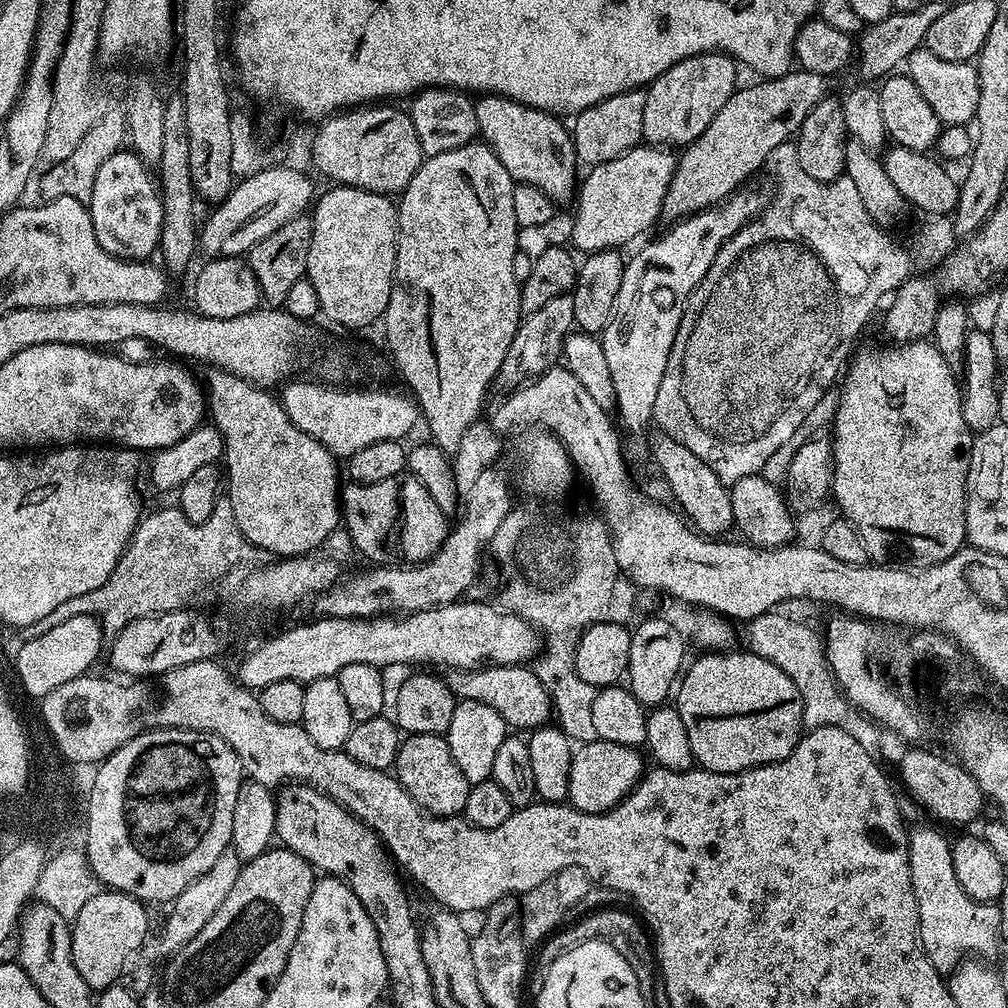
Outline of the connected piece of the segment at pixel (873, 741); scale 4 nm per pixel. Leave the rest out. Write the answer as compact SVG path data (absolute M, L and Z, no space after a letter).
M773 610L747 621L747 651L774 662L774 666L778 666L778 670L782 670L782 674L786 674L786 678L790 678L794 686L798 686L798 694L804 707L802 718L805 729L838 726L838 730L846 730L850 738L855 738L862 745L862 750L879 753L881 729L875 720L869 720L863 712L859 712L840 689L828 664L826 644L821 633L819 636L810 625L803 624L800 620L791 620L782 613L783 611Z

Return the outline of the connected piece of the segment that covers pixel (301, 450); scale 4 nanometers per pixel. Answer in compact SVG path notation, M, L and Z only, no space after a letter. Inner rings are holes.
M213 367L209 372L211 373L208 376L208 384L206 380L206 412L210 417L211 423L215 424L216 429L219 430L224 439L222 460L223 463L228 463L228 472L226 468L226 498L234 510L234 519L238 530L242 533L244 539L252 545L253 549L260 550L260 548L265 548L266 551L273 552L273 557L276 558L291 558L301 554L308 554L316 550L312 548L318 547L319 544L321 547L327 541L331 532L337 531L338 525L342 520L342 472L341 469L340 472L336 469L336 464L338 464L337 457L333 456L330 450L326 450L326 446L322 446L322 442L318 442L314 438L310 438L310 434L298 430L298 426L294 426L294 422L290 422L284 405L269 389L260 388L257 384L246 382L234 374L224 372L221 368Z

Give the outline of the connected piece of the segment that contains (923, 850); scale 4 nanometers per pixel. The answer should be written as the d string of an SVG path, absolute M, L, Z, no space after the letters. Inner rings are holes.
M912 828L908 834L908 857L910 858L910 878L912 879L912 885L914 886L914 898L916 899L916 905L918 906L918 922L920 923L920 941L924 947L924 953L930 958L930 962L939 972L942 974L951 974L962 960L967 960L972 957L976 958L988 958L988 955L995 953L998 948L998 941L1001 939L1000 935L1000 905L993 902L991 904L983 904L978 902L974 898L970 898L970 894L966 894L966 890L962 890L962 886L958 882L957 876L954 874L954 858L952 857L952 846L949 837L944 837L939 832L941 829L936 828Z

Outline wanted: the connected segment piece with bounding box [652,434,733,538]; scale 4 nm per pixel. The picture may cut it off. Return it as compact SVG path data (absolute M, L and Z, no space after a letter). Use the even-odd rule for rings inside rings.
M663 434L657 436L656 445L652 448L652 456L656 459L656 464L660 467L660 472L664 475L673 498L680 503L679 511L686 517L687 523L701 536L723 537L723 532L733 527L729 485L720 480L718 474L710 470L710 466L706 466L702 458L698 458L698 454L686 450L686 446L677 444L670 436Z

